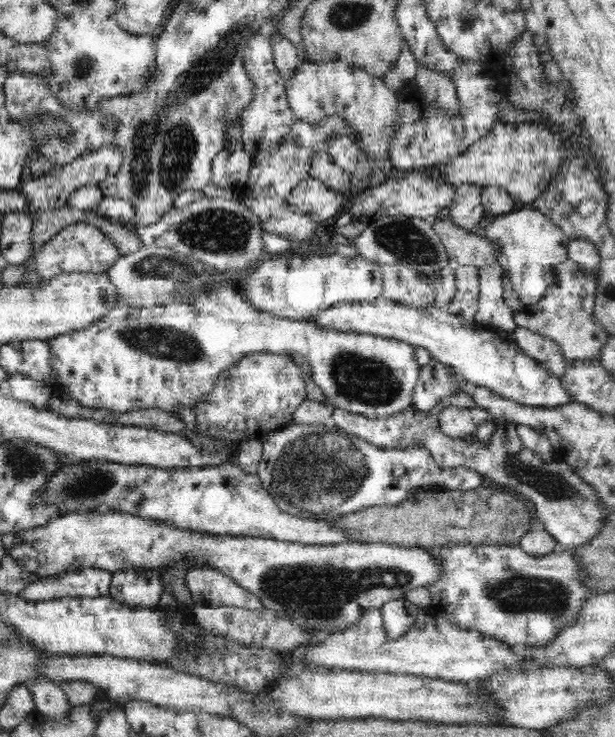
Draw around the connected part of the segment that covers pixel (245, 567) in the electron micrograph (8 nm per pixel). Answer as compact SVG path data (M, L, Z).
M99 510L84 511L84 512L68 512L64 516L50 518L48 524L44 526L38 526L36 528L28 528L26 530L20 529L15 533L16 542L10 549L6 549L6 555L10 555L18 561L18 564L22 565L27 574L35 578L50 577L62 572L78 572L84 568L94 567L102 570L109 570L116 572L116 570L124 570L128 566L135 566L136 568L150 568L152 570L158 570L162 566L170 566L172 562L176 560L182 560L182 558L195 558L203 564L207 564L208 567L216 569L218 572L230 576L235 580L236 584L239 584L242 588L258 597L262 606L274 609L280 612L287 619L290 619L295 624L300 625L304 629L325 629L331 632L343 631L348 628L352 623L356 623L358 619L362 619L364 614L368 612L369 608L381 608L383 604L402 598L405 596L408 590L412 590L418 587L427 587L430 583L433 583L436 579L441 577L441 562L439 558L434 556L429 549L412 547L412 546L400 546L389 545L384 543L360 543L356 540L352 542L342 542L342 544L300 544L299 542L288 542L281 540L269 539L268 537L244 537L244 536L232 536L232 535L215 535L207 532L198 532L188 529L180 529L176 525L168 525L156 520L144 519L138 515L122 512L112 511L108 513L102 513Z

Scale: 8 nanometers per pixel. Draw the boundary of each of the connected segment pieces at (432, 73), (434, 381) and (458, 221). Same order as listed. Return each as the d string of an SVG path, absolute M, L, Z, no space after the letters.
M418 67L415 72L415 82L426 101L436 101L438 107L448 113L459 113L459 100L456 94L456 85L446 72L440 69Z
M431 360L426 366L419 368L419 377L412 395L413 405L424 415L442 405L445 396L461 393L457 387L458 376L453 374L451 368L437 360Z
M468 183L457 185L450 208L452 223L469 233L472 233L478 226L478 222L484 222L487 219L480 185Z

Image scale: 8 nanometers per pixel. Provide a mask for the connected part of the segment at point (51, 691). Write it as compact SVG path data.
M33 679L26 683L27 688L34 694L37 712L53 720L68 717L72 706L65 696L61 686L48 679Z

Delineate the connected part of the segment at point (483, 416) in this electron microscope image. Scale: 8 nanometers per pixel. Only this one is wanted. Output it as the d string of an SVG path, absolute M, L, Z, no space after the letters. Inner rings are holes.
M454 405L441 407L439 425L446 436L455 439L476 432L479 426L492 419L485 408L462 408Z

